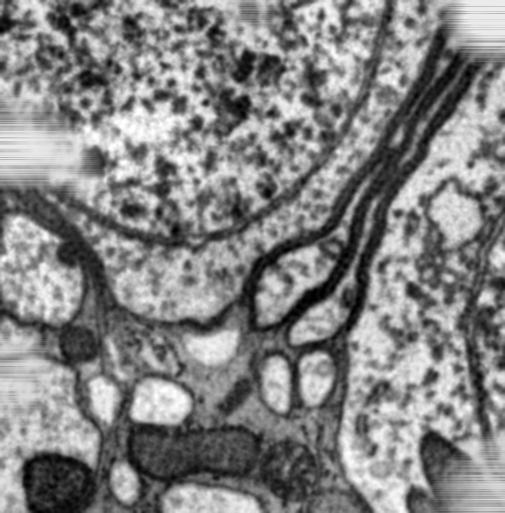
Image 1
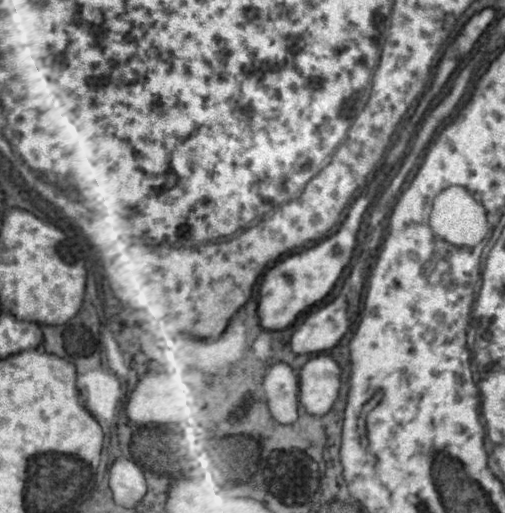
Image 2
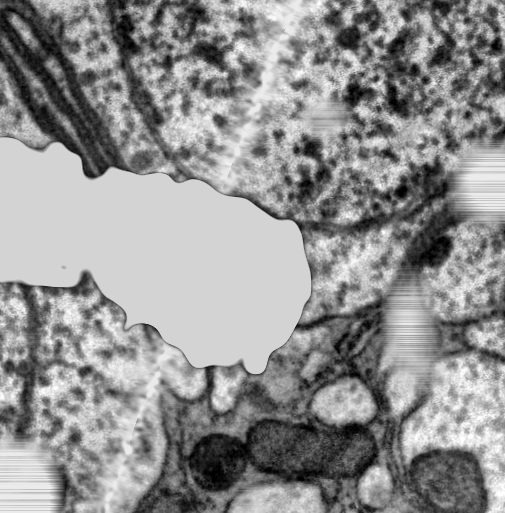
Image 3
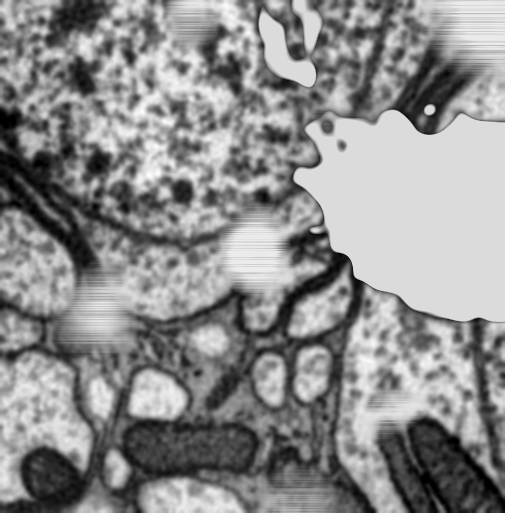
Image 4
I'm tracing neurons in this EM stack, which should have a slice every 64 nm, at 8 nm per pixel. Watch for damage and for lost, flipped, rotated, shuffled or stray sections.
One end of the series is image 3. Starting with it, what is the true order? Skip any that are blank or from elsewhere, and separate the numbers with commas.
3, 2, 1, 4

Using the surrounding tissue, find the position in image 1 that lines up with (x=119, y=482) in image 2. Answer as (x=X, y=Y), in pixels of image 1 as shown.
(x=121, y=488)

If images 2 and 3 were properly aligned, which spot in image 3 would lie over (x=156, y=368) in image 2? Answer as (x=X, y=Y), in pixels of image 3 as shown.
(x=353, y=366)

